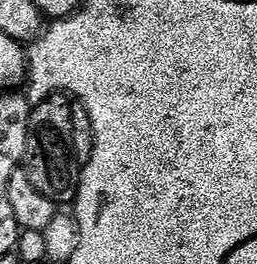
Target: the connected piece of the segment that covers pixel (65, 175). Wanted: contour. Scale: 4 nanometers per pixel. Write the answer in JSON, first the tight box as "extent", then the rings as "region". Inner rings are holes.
{"extent":[23,93,82,207],"region":[[[51,93],[47,99],[36,102],[29,115],[29,138],[23,158],[23,168],[31,183],[35,183],[35,191],[47,195],[58,207],[72,206],[77,200],[79,183],[81,182],[82,162],[75,155],[75,139],[73,138],[74,102],[64,93]]]}

